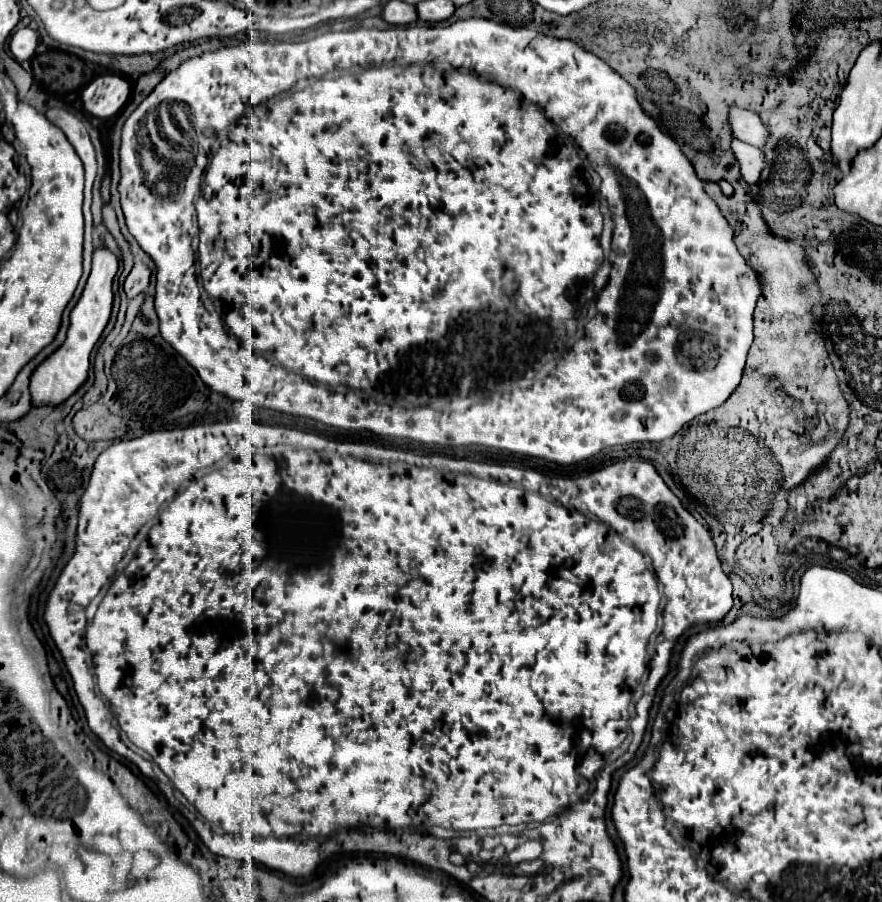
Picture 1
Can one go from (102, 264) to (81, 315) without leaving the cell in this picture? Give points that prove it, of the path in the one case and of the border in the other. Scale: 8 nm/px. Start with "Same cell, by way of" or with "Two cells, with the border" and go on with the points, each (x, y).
Same cell, by way of (93, 290)

